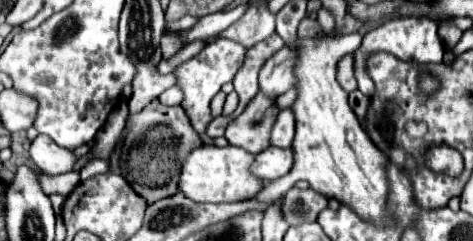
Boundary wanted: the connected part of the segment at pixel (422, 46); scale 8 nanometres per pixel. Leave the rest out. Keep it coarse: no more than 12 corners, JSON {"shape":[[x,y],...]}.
{"shape":[[426,17],[388,21],[356,51],[358,89],[374,95],[366,61],[390,53],[440,63],[444,47]]}

